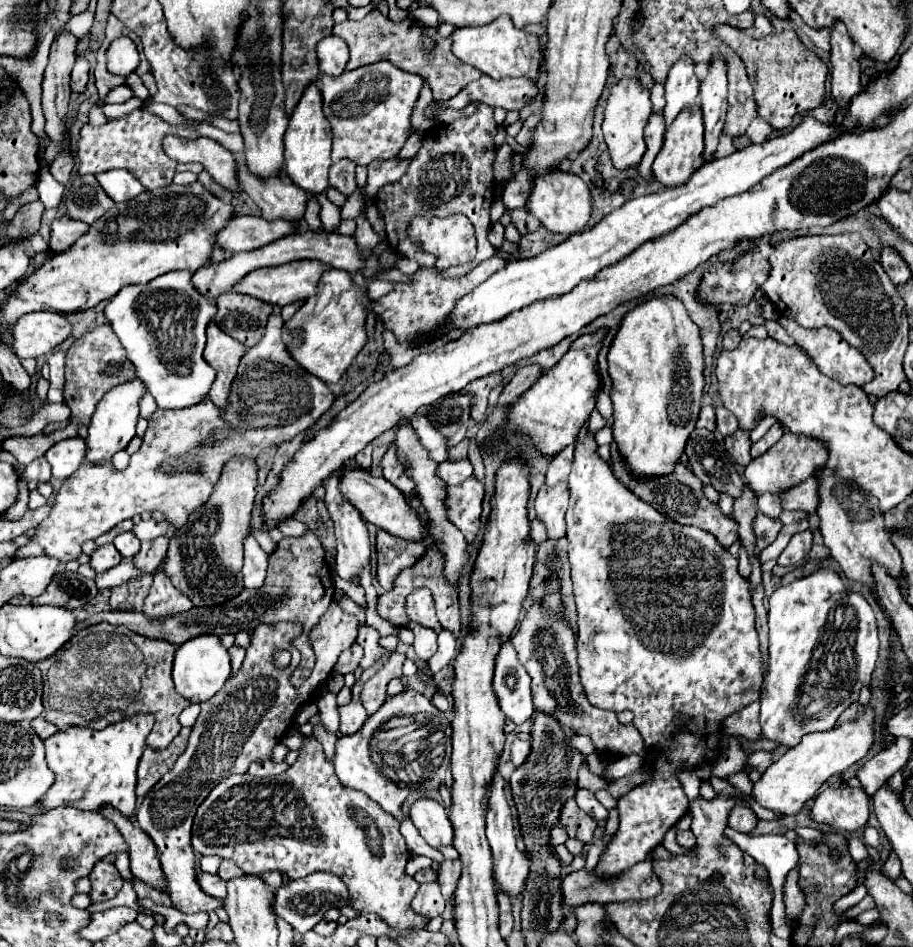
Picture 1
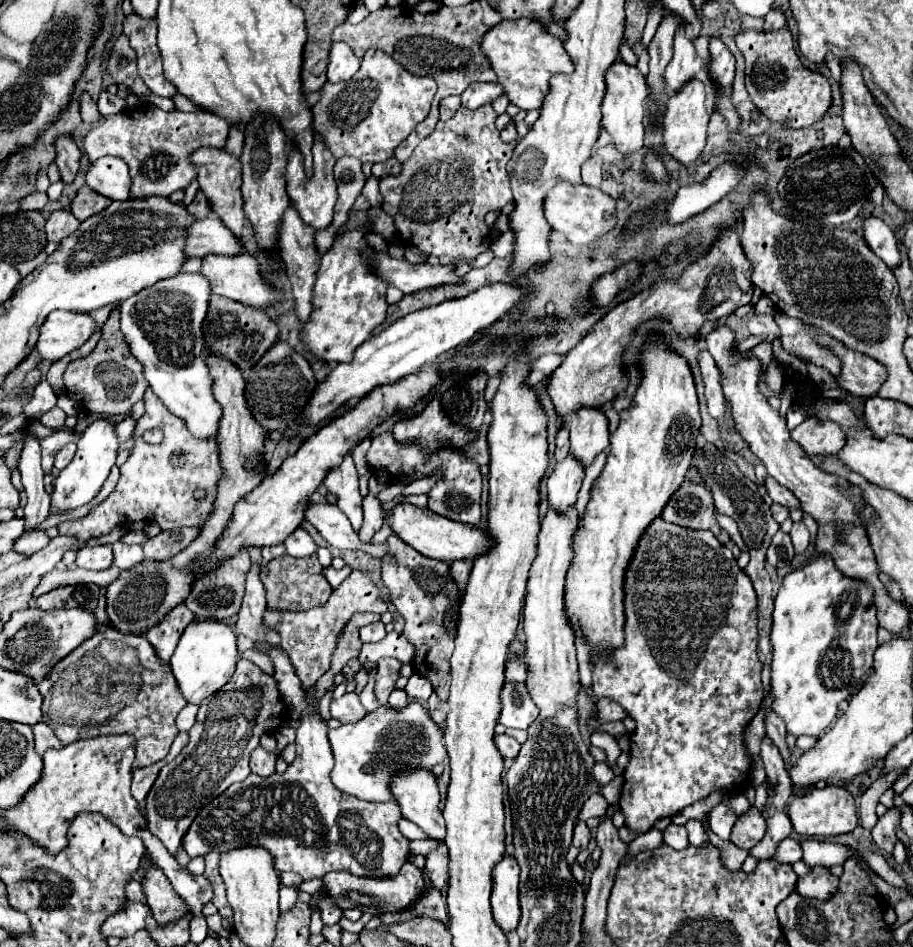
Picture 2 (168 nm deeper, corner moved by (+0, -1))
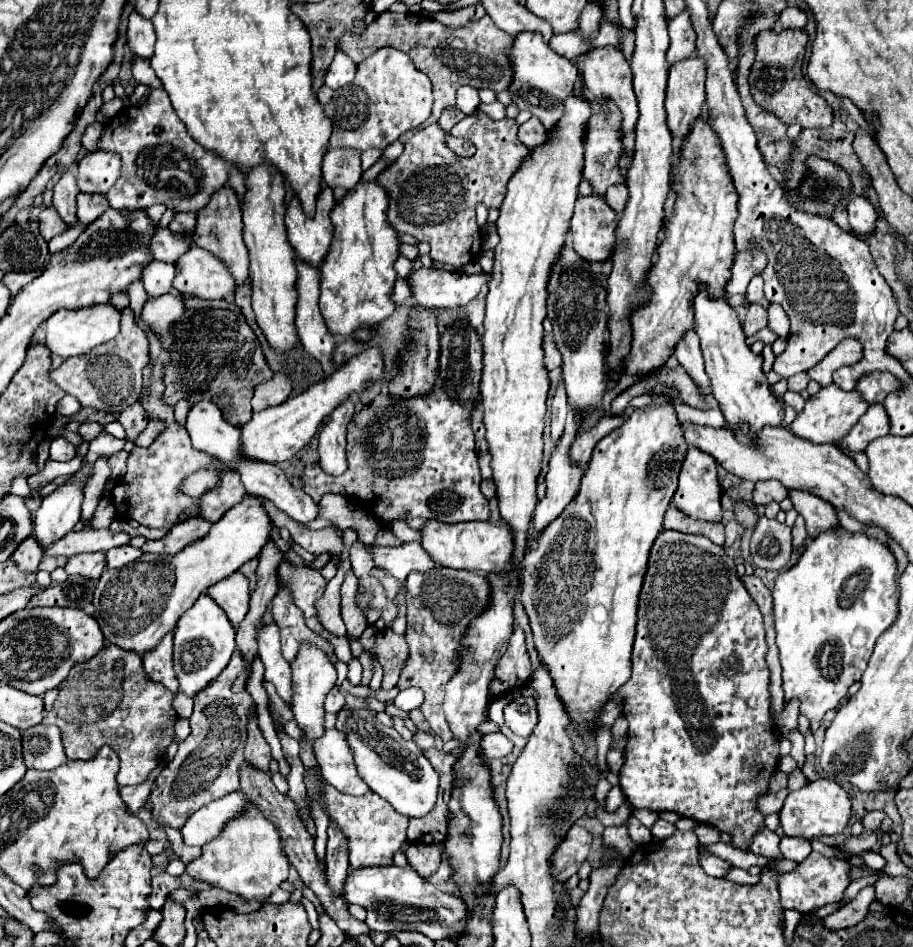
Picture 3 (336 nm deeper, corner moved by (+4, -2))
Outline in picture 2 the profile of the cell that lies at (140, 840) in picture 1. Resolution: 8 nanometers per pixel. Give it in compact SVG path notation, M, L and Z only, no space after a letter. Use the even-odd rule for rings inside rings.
M152 866L148 868L142 886L144 886L146 902L158 924L164 924L164 926L172 924L180 920L184 912L188 912L188 904L174 892L170 880L158 868L152 868Z

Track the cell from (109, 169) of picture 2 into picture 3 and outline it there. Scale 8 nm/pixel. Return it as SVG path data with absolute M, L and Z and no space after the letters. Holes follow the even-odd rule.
M86 153L78 163L78 187L82 193L108 193L120 177L120 157L116 153Z

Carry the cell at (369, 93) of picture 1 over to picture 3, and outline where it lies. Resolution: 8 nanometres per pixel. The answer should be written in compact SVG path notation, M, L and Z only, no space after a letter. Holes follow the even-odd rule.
M392 47L374 51L358 65L352 85L334 91L334 97L324 107L324 113L332 121L332 137L328 151L332 149L386 149L402 133L418 129L432 111L432 83L426 73L420 73L412 59Z

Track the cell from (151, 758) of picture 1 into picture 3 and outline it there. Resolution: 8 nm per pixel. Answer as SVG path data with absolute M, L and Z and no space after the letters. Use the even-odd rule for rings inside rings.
M164 761L158 763L158 767L148 775L146 781L142 781L138 785L128 785L128 787L120 789L120 795L124 797L124 803L126 803L126 807L128 807L130 813L136 813L146 803L146 799L148 799L148 795L152 791L152 783L154 783L154 779L158 777L158 773L162 771L164 765L166 765Z

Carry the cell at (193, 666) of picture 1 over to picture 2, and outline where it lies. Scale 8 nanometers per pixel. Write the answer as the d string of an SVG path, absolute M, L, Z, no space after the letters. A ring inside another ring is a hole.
M194 618L186 626L172 654L170 668L174 678L178 680L180 692L184 694L186 702L200 704L204 698L212 696L212 692L222 688L232 678L236 662L238 662L238 650L236 650L236 634L232 626L226 620L218 620L218 618Z

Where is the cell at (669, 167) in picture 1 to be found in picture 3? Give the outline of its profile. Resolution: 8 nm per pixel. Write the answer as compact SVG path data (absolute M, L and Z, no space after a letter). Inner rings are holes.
M690 57L670 67L664 105L674 139L686 139L694 121L700 117L706 101L704 79L704 61L698 57Z

